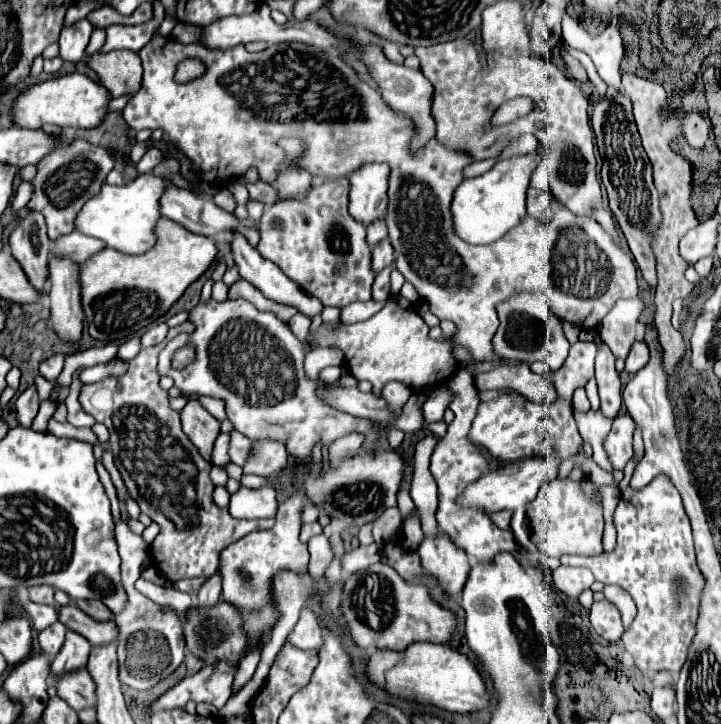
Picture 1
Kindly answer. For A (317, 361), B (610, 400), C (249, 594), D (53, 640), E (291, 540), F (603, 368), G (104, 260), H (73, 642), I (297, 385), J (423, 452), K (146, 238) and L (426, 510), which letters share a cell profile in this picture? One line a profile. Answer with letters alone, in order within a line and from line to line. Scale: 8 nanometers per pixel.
A
B F
C E
D
G
H
I
J L
K

